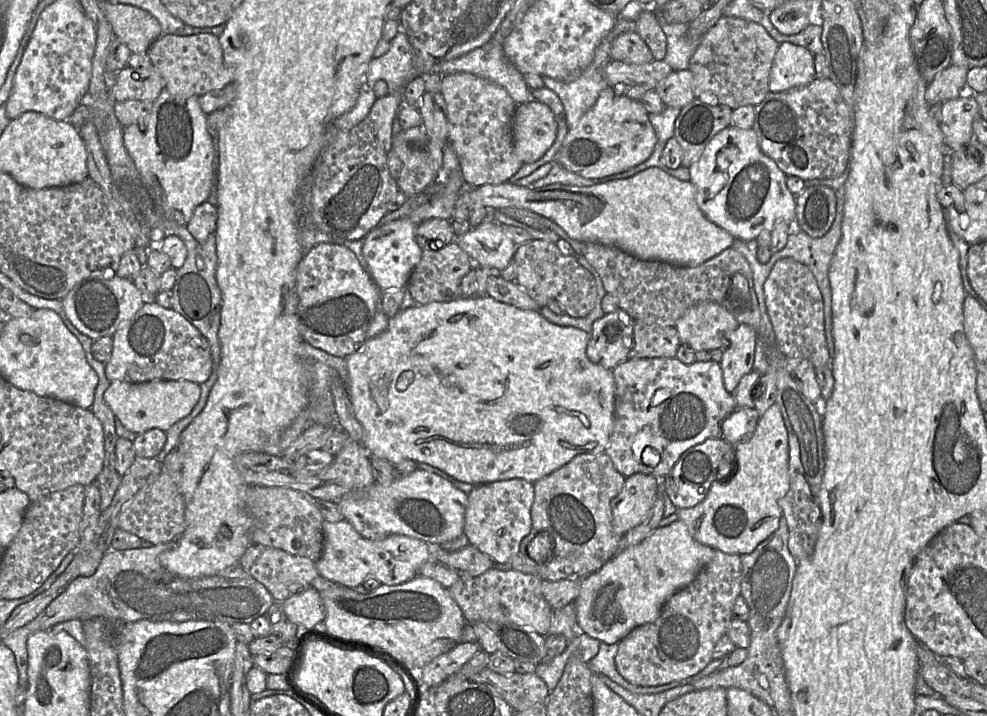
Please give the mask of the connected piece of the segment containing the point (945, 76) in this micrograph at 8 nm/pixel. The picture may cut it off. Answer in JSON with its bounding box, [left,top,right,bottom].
[925,65,968,105]

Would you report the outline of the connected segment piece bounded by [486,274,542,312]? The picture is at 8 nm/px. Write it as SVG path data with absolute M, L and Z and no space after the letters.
M499 274L489 276L486 295L523 310L538 310L540 312L542 308L516 281L507 281Z

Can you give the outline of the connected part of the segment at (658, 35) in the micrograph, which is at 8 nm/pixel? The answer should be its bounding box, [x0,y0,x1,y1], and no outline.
[636,7,666,60]

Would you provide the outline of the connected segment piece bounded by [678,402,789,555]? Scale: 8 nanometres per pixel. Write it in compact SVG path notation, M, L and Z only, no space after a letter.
M775 402L759 417L755 431L750 439L740 439L734 445L737 468L727 481L714 480L708 495L698 505L678 509L682 520L692 537L698 542L729 554L748 554L779 527L783 515L781 499L789 490L789 442L788 432L781 411Z

